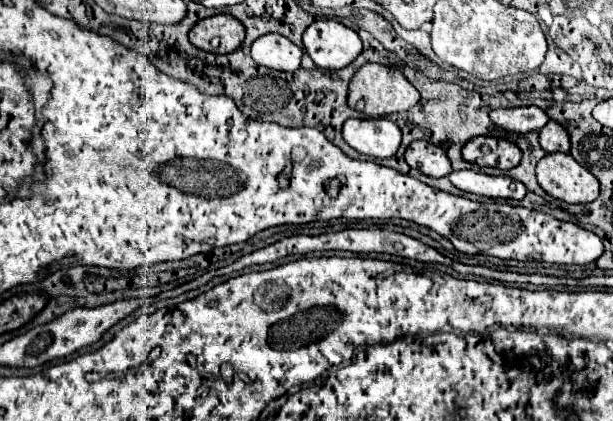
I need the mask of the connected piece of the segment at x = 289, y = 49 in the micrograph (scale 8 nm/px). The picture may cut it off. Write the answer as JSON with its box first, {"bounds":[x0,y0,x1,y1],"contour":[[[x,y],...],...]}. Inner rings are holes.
{"bounds":[251,34,303,72],"contour":[[[265,34],[251,44],[251,58],[267,68],[295,72],[301,66],[303,50],[281,34]]]}

